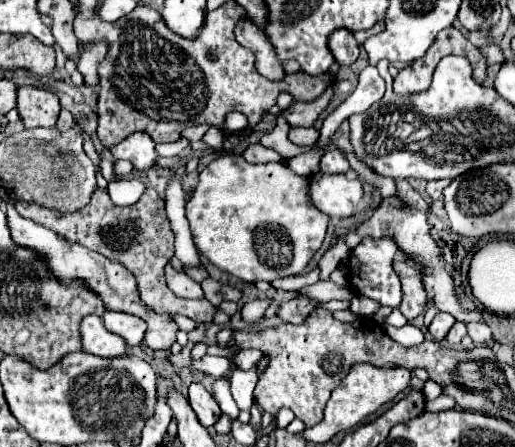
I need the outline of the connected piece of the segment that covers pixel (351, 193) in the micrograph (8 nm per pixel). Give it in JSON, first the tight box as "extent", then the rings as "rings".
{"extent":[310,173,364,217],"rings":[[[318,173],[312,177],[310,195],[314,205],[330,217],[352,217],[364,197],[362,181],[350,175]]]}

